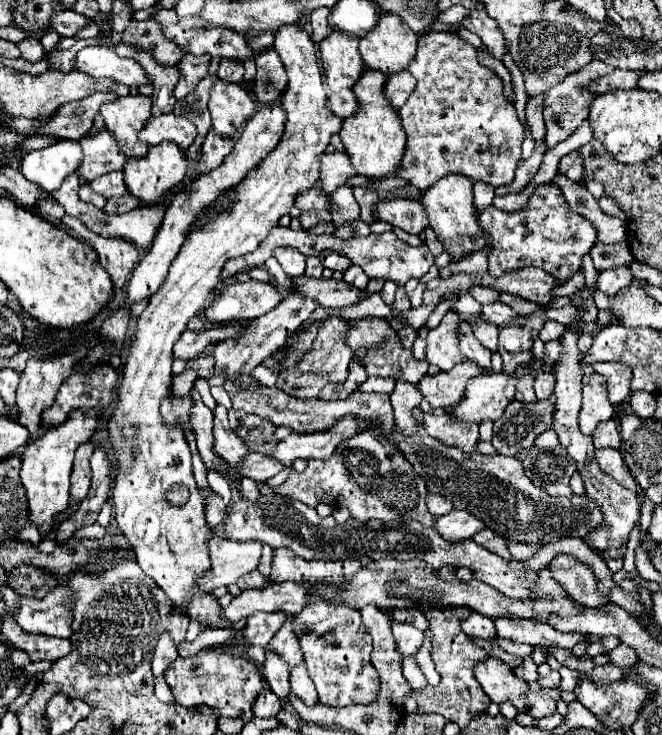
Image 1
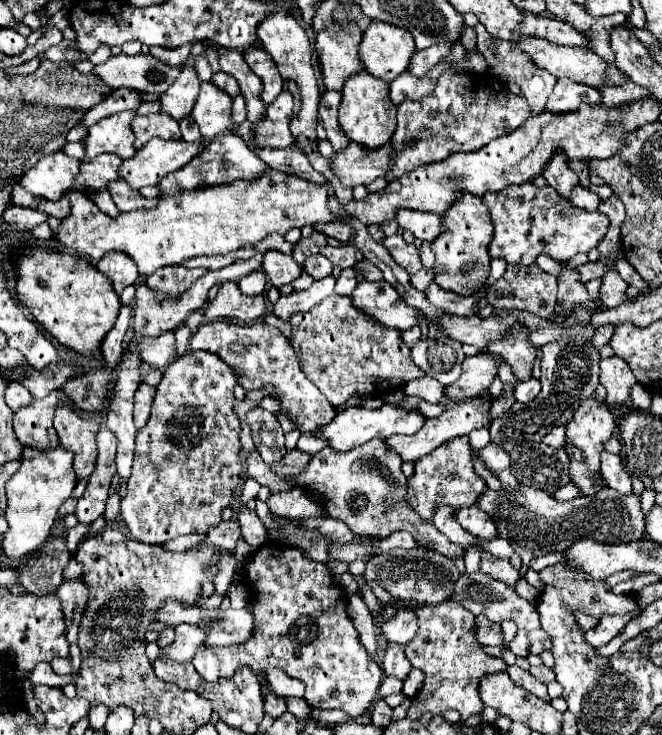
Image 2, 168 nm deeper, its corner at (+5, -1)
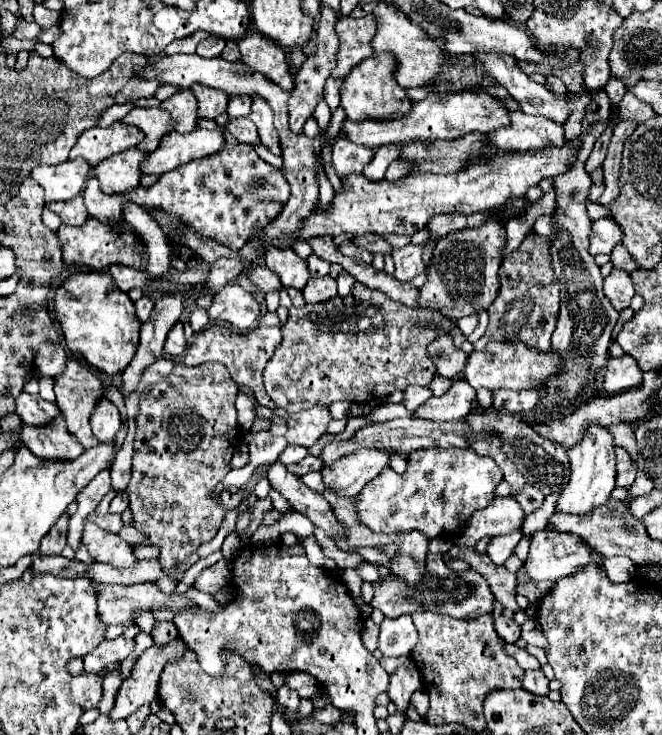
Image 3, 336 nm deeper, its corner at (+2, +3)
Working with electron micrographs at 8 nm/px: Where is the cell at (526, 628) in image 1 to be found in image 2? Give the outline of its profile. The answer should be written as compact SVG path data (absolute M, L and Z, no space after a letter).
M472 572L472 574L462 574L458 578L458 582L454 584L454 594L450 600L456 600L458 604L462 604L468 612L472 614L484 614L486 618L490 618L492 622L502 622L502 620L514 620L518 624L518 628L522 630L534 630L540 622L538 622L538 614L536 608L532 604L528 604L526 600L522 600L514 588L506 586L504 582L494 580L492 576L484 574L484 572Z

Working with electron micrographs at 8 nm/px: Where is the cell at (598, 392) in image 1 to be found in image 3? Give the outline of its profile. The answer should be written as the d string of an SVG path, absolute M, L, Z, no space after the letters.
M591 422L587 430L583 432L583 438L567 450L569 462L571 462L571 480L563 488L557 510L567 514L587 514L593 506L601 506L607 502L611 490L615 488L615 454L613 454L615 442L611 432L605 426L599 426L599 422Z

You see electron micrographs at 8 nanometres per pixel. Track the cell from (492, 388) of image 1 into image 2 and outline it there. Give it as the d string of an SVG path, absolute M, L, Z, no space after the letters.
M478 396L474 400L462 400L462 402L456 402L454 406L450 406L446 412L442 412L438 418L428 418L426 424L422 426L420 432L412 434L412 436L396 436L396 438L386 438L386 444L402 458L402 462L416 462L424 456L428 456L434 448L438 448L440 444L452 440L454 436L464 436L464 434L470 434L472 430L476 428L484 428L490 424L488 420L488 410L490 410L492 402Z

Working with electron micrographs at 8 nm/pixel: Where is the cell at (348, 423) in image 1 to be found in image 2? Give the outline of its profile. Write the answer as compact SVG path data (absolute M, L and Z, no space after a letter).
M384 404L382 410L366 410L362 406L356 408L344 408L342 412L336 414L336 418L324 426L324 430L318 430L318 434L326 436L328 446L334 450L350 450L354 446L360 446L364 442L370 442L374 438L388 438L394 434L416 434L422 426L424 426L424 414L416 412L416 410L402 410L402 408L394 408L390 404Z

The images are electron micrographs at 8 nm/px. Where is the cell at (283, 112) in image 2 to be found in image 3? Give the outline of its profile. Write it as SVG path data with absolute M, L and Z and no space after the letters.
M319 4L319 28L317 28L317 54L315 56L307 56L307 60L303 62L303 66L299 68L297 76L295 76L295 88L291 92L289 98L289 126L293 134L301 134L303 124L307 120L309 114L313 114L319 96L323 94L323 84L329 78L331 70L335 68L335 52L337 52L337 36L335 36L335 22L337 22L337 12L327 6L327 4Z

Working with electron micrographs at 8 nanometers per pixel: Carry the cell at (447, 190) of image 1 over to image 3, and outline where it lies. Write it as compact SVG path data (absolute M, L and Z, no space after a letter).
M483 222L479 228L465 228L437 240L427 272L427 282L421 286L421 306L441 308L445 316L455 320L473 312L483 312L499 294L499 264L501 248L505 246L505 226L501 222Z

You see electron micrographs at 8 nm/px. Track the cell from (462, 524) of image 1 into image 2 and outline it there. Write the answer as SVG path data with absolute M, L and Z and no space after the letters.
M478 506L458 510L458 512L456 512L456 518L458 518L460 526L462 526L464 530L468 530L468 532L470 532L472 536L476 536L476 538L492 540L492 538L498 536L498 530L496 530L494 520L492 520L484 510L480 510Z

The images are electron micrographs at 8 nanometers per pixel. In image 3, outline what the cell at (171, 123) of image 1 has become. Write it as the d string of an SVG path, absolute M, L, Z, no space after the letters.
M133 108L125 118L125 124L133 124L139 130L145 132L145 140L139 144L139 150L143 152L153 152L159 144L159 140L175 130L173 122L171 122L171 114L167 114L161 108Z

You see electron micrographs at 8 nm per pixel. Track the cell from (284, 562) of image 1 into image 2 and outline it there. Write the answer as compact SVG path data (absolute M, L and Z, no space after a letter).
M266 544L256 550L254 560L246 562L244 574L248 576L250 590L256 592L256 600L250 606L254 614L252 638L246 640L244 644L234 644L226 648L214 648L202 644L192 658L196 672L206 682L218 682L222 678L230 680L242 666L248 666L258 676L270 668L280 668L288 676L298 678L306 684L306 702L310 706L341 709L350 716L364 714L376 700L376 692L382 684L384 674L362 646L360 636L356 634L356 628L352 626L352 620L346 614L346 594L334 582L326 566L322 562L310 560L300 548Z

